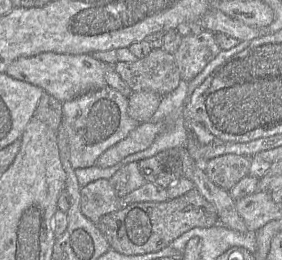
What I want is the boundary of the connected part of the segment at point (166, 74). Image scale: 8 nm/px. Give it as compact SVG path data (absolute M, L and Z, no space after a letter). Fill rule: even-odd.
M154 48L135 62L117 61L114 68L132 91L151 91L165 96L181 81L174 54L163 48Z

